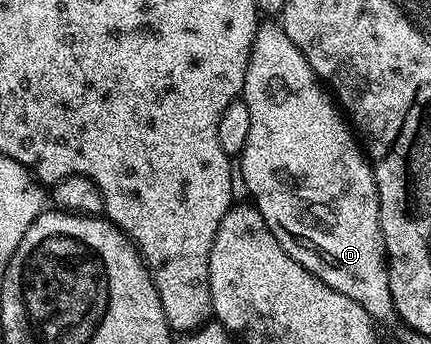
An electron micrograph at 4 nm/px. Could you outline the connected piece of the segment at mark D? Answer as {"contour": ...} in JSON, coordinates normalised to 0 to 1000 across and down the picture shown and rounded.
{"contour":[[[606,70],[571,195],[561,291],[580,323],[580,392],[552,459],[582,593],[608,625],[615,660],[654,706],[710,788],[794,858],[821,869],[884,948],[921,942],[914,869],[905,858],[900,762],[882,657],[882,570],[872,509],[819,366],[738,233],[710,160],[673,125],[657,78]]]}

